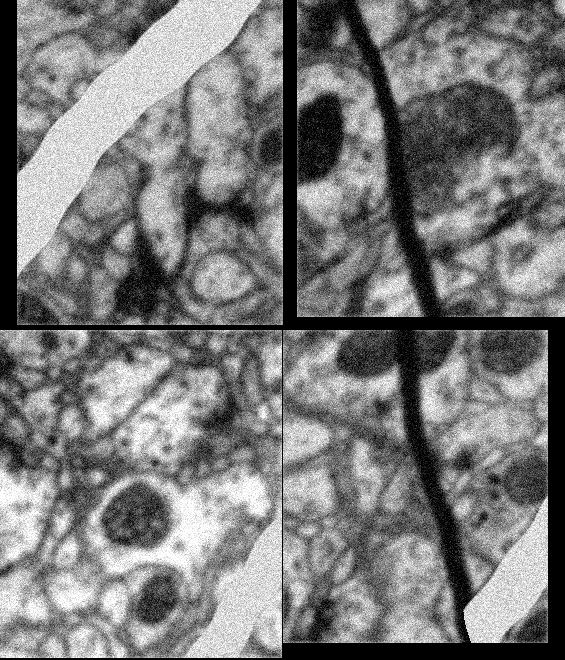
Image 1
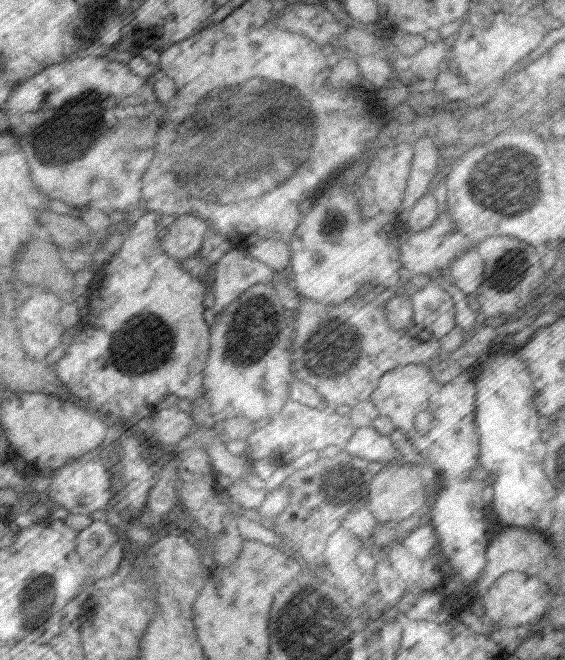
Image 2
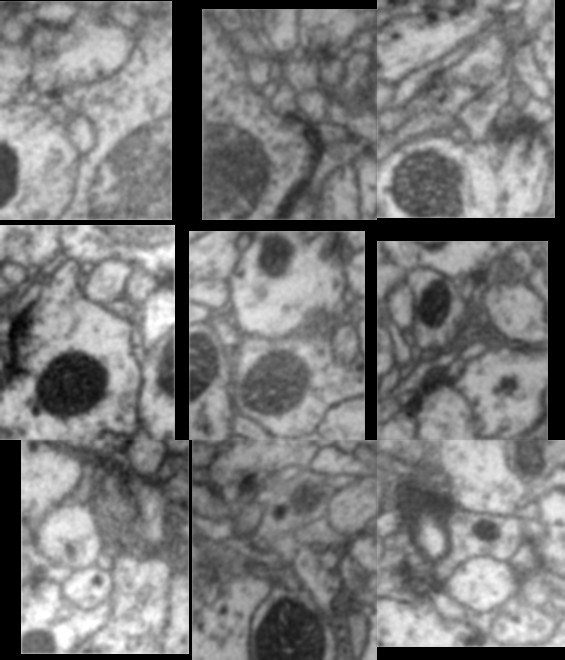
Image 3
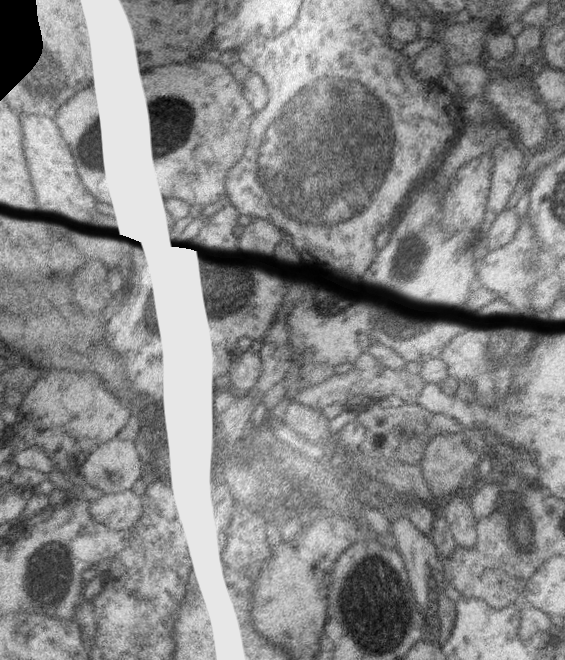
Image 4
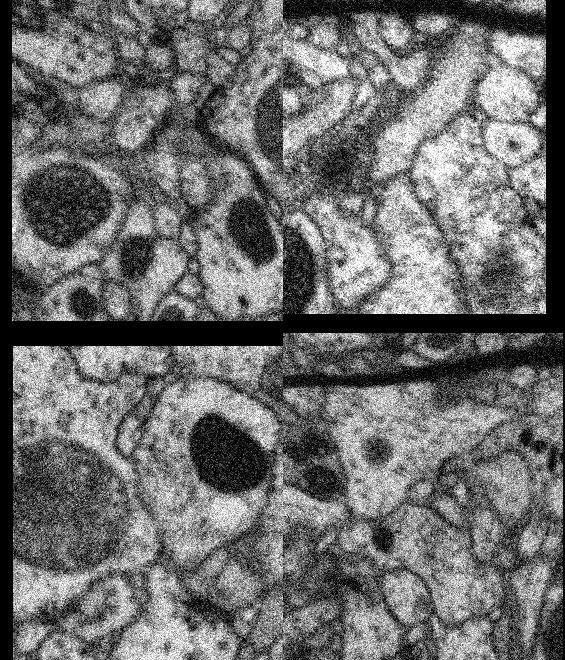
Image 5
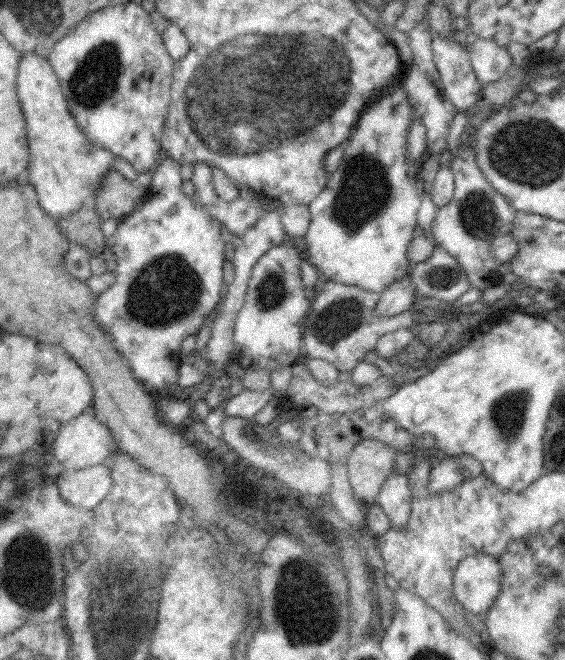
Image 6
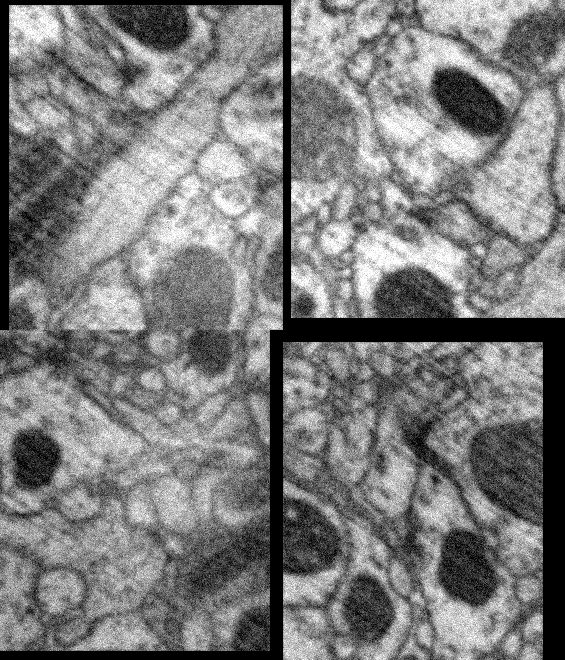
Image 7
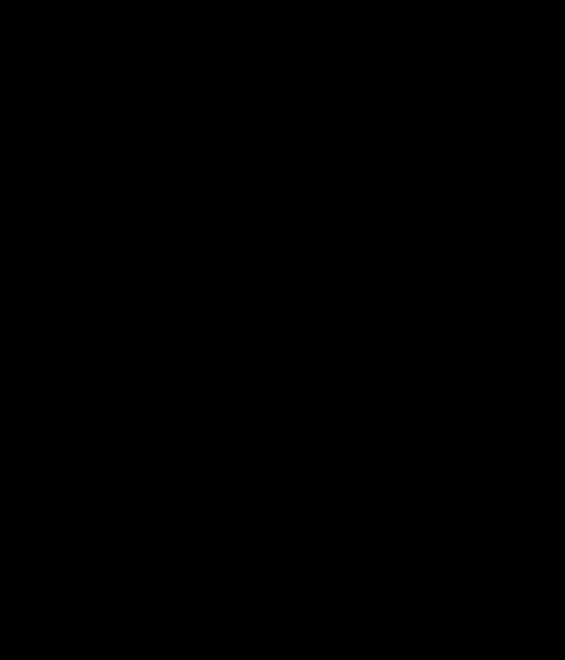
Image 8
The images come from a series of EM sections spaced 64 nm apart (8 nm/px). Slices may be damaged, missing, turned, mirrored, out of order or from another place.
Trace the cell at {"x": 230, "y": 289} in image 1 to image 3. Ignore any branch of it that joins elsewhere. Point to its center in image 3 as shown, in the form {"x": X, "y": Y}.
{"x": 485, "y": 583}

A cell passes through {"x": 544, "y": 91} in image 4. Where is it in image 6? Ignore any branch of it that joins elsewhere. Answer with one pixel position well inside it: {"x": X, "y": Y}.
{"x": 490, "y": 60}

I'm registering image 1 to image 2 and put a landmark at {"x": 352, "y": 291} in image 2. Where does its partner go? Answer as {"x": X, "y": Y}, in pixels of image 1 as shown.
{"x": 4, "y": 636}

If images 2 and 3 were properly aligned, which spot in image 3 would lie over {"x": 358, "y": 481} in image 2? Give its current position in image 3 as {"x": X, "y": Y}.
{"x": 321, "y": 494}

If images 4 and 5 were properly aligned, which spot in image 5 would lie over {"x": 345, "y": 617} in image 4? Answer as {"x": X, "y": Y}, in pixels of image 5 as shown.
{"x": 310, "y": 282}

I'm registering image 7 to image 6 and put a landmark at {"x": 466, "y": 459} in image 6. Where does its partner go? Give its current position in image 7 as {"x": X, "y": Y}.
{"x": 72, "y": 494}

